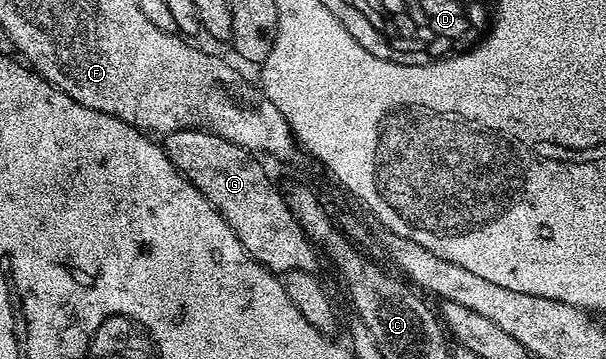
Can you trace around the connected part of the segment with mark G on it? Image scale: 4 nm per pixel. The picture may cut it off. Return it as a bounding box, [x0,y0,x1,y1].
[161,130,321,276]

